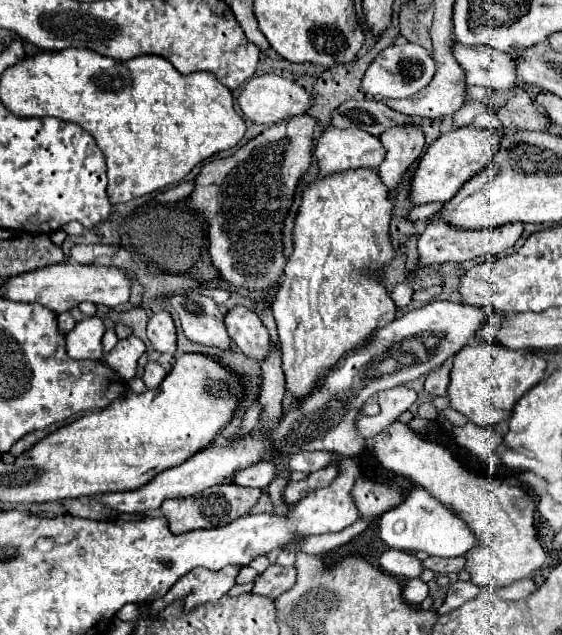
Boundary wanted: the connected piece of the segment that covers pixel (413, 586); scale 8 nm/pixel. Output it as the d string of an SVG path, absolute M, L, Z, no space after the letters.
M420 578L410 580L406 584L406 588L404 588L404 598L410 604L422 604L426 596L428 596L428 584L426 582L420 582Z

